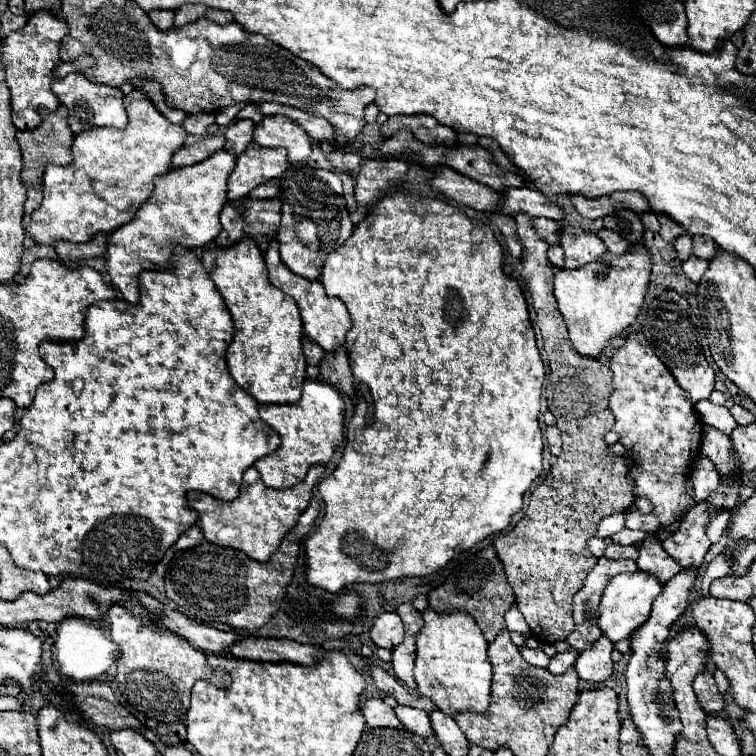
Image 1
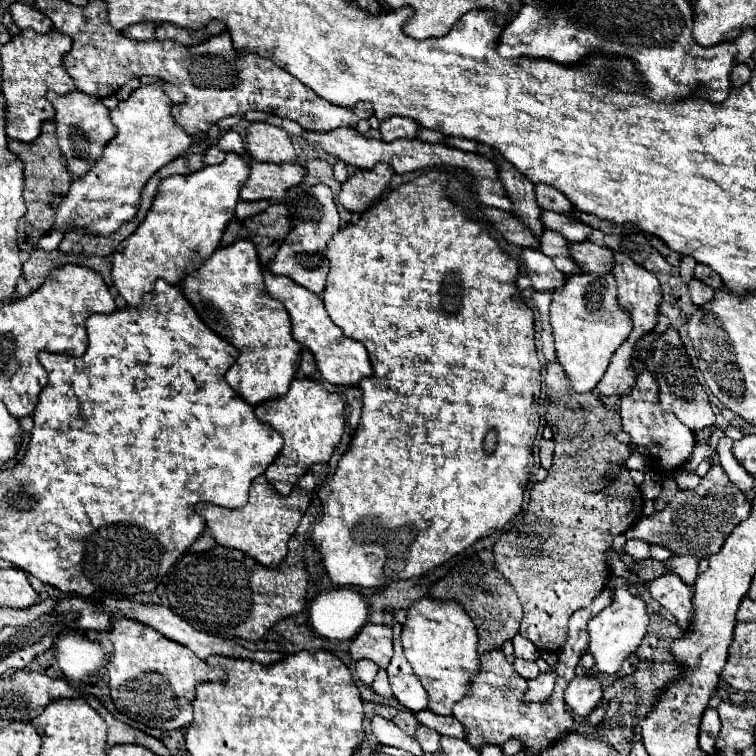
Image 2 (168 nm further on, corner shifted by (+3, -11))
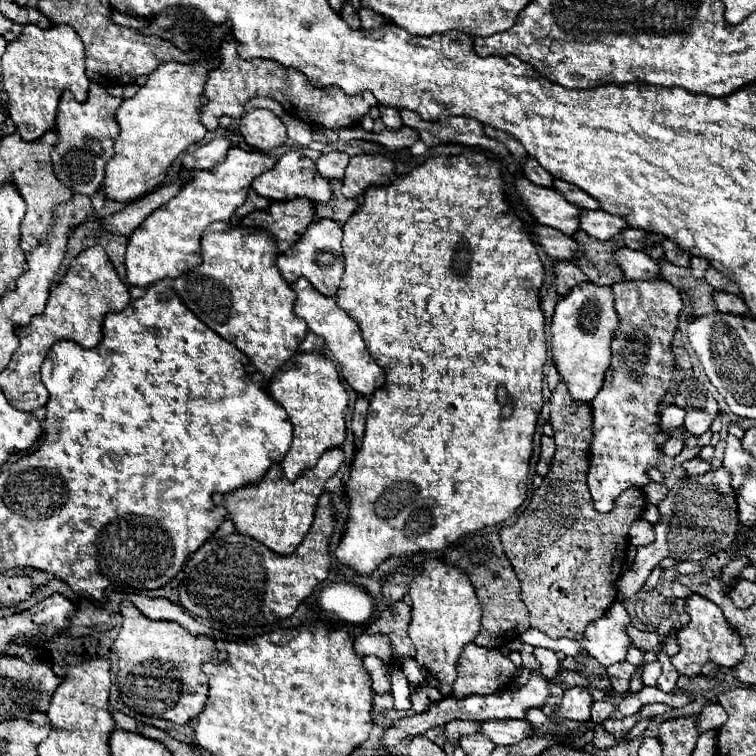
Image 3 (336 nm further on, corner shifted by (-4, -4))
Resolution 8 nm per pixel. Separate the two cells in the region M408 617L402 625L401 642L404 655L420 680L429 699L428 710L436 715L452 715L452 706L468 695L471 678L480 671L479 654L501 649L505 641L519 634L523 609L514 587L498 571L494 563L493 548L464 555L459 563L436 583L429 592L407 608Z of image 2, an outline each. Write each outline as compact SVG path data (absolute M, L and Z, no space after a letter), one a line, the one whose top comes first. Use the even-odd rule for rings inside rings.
M493 548L464 555L462 561L455 563L442 579L438 579L431 585L428 594L438 600L455 600L462 604L476 626L479 654L501 649L505 641L512 640L519 634L523 619L522 604L514 587L508 582L508 578L504 578L504 575L496 568Z
M428 593L407 611L401 633L404 655L427 693L428 710L436 715L450 716L452 706L468 695L471 678L480 671L476 626L461 603L438 600Z

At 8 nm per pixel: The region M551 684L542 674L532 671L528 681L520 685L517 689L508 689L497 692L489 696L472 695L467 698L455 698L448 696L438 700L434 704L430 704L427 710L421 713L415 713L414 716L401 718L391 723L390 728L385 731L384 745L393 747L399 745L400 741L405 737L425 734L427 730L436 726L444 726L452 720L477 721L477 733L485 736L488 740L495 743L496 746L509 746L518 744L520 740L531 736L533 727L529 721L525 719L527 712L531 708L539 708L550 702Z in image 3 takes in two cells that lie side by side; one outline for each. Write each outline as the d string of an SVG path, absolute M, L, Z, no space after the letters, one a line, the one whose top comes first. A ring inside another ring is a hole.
M532 671L528 681L520 685L517 689L508 689L502 692L497 692L489 696L472 695L467 698L455 698L448 696L438 700L434 704L430 704L427 710L421 713L415 713L414 716L407 718L401 718L391 723L390 728L385 731L384 745L393 747L399 745L400 741L405 737L416 736L419 734L425 734L427 730L435 728L436 726L444 726L452 720L464 720L464 721L477 721L481 723L486 720L500 720L500 719L517 719L524 720L527 712L531 708L539 708L545 706L547 702L550 702L551 696L551 684L546 677L542 674Z
M526 719L486 720L478 723L477 733L491 740L496 746L509 746L531 736L532 729Z

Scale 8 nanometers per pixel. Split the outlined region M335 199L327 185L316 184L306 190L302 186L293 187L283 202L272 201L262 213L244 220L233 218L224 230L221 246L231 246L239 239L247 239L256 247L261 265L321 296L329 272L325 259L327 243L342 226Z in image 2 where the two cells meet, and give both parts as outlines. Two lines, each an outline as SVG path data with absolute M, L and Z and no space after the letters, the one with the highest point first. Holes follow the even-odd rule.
M316 184L306 190L302 186L288 190L283 202L288 208L293 227L268 266L273 274L289 277L296 284L319 296L324 292L329 272L329 264L325 259L327 243L342 226L335 199L330 187L323 184Z
M272 201L271 205L258 215L244 220L233 218L224 230L221 246L231 246L231 243L239 239L247 239L256 247L261 265L268 268L292 227L284 202Z

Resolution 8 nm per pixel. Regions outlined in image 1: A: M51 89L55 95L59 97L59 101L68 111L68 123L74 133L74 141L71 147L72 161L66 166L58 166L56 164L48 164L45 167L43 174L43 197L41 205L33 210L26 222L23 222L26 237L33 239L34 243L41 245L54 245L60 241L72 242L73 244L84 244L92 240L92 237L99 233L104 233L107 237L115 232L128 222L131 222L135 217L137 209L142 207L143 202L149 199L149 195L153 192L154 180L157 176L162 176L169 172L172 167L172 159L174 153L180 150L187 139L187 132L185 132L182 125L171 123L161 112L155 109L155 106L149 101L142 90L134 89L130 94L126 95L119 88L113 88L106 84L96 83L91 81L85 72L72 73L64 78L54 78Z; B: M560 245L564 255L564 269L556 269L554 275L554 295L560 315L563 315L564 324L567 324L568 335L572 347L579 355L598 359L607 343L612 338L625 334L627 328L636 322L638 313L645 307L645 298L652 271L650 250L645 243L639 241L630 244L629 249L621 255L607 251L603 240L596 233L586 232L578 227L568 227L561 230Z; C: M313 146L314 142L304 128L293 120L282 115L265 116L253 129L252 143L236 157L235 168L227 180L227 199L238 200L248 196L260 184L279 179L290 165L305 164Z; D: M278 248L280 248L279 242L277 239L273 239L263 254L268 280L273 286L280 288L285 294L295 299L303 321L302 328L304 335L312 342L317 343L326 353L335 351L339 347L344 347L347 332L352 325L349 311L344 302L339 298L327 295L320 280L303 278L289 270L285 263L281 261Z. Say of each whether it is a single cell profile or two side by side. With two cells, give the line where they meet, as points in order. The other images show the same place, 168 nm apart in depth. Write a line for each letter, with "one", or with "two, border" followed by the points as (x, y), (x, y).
A: two, border (124, 95), (122, 104), (127, 114), (125, 127), (92, 126), (74, 135)
B: two, border (607, 251), (579, 267), (564, 269)
C: two, border (252, 143), (256, 142), (272, 147), (282, 147), (287, 152), (289, 165)
D: one

